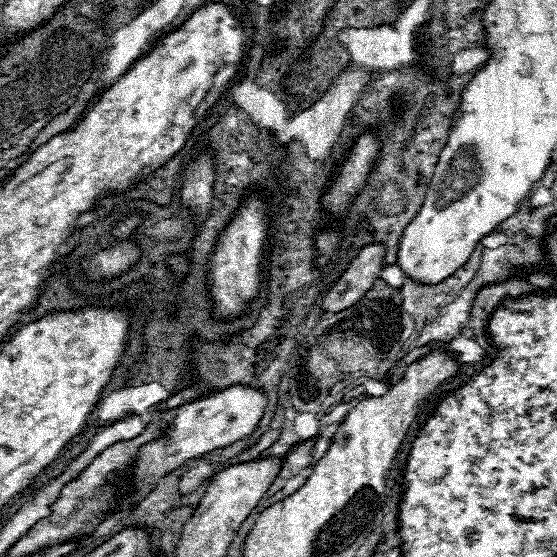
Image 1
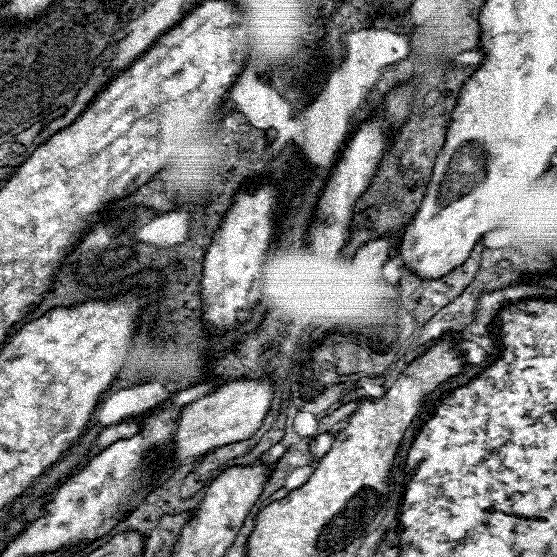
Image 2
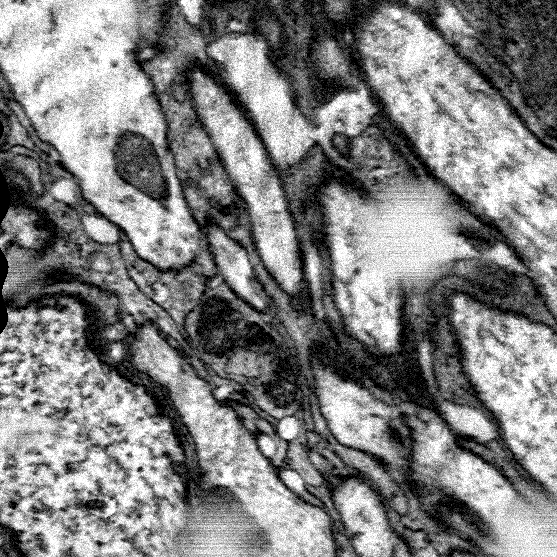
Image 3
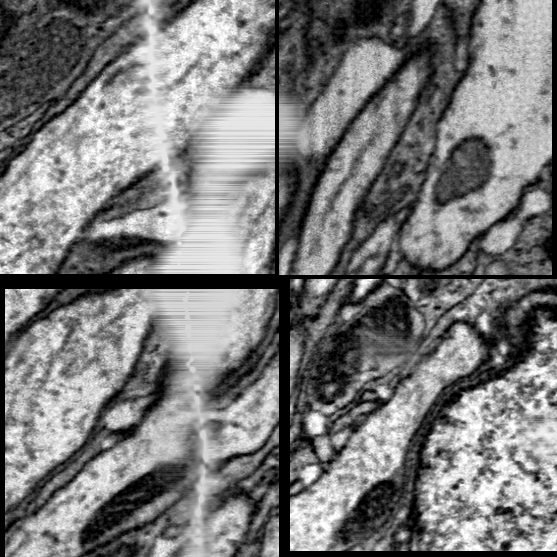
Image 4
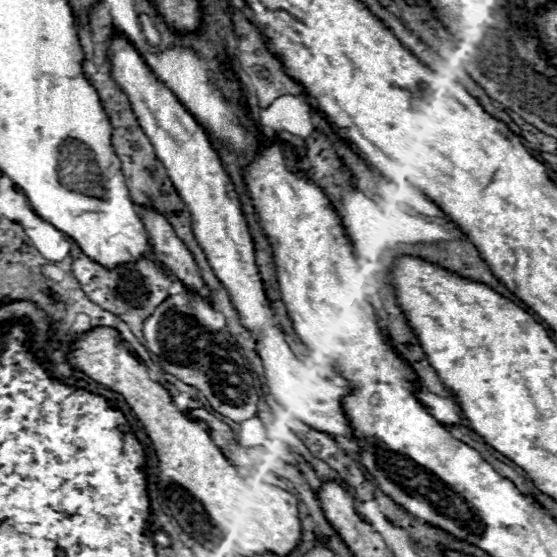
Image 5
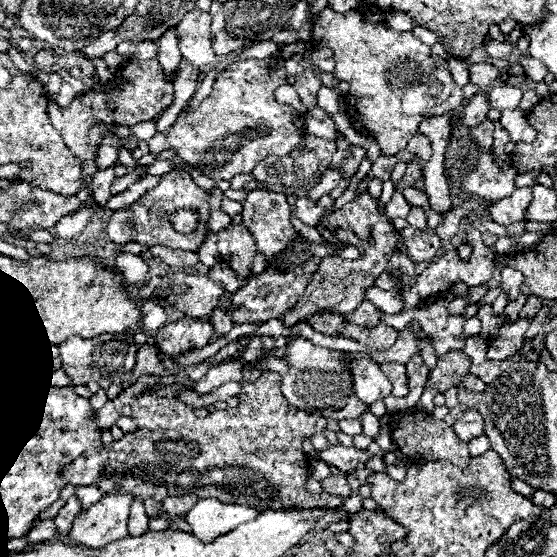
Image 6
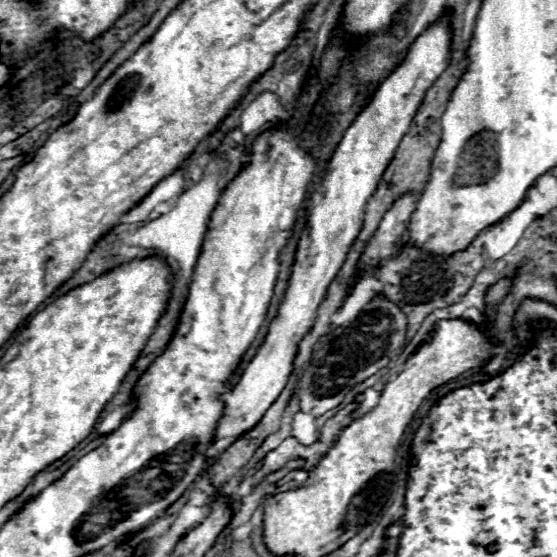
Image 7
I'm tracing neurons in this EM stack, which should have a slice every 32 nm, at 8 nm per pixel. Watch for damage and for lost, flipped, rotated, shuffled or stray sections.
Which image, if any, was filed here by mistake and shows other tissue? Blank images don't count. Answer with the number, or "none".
6

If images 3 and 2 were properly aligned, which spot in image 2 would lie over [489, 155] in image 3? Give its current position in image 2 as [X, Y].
[119, 140]

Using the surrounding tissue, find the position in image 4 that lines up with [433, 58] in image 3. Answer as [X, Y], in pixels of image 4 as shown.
[176, 48]

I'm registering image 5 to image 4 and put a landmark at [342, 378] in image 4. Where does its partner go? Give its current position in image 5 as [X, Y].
[223, 384]

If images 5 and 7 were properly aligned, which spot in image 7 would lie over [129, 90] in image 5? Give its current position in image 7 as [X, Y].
[424, 84]

